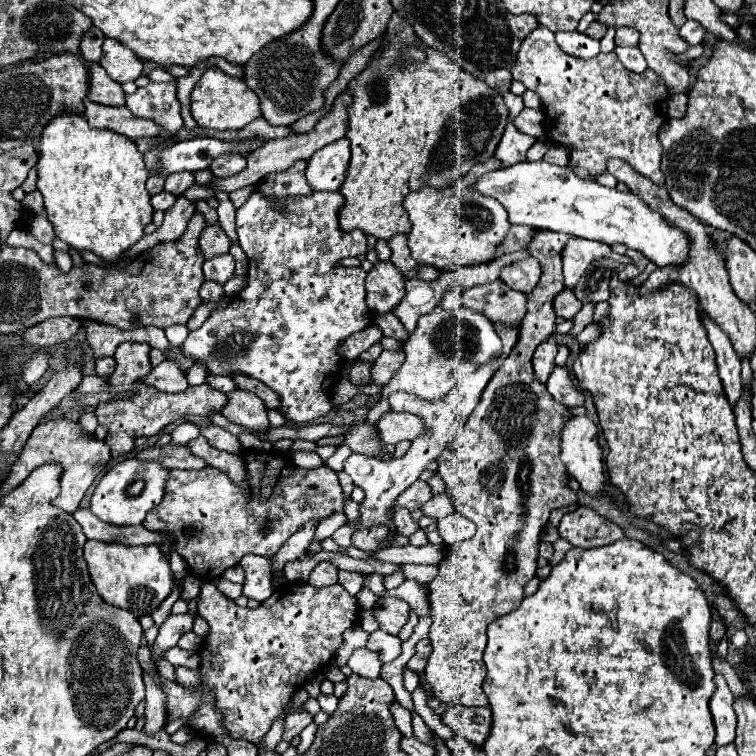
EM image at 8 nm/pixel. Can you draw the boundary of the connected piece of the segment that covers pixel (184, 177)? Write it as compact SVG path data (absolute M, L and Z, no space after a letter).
M177 172L177 174L169 174L165 178L165 192L171 192L175 196L181 196L189 186L195 184L195 178L191 172Z

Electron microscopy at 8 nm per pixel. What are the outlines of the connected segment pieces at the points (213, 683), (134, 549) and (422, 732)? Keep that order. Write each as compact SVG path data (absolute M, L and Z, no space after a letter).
M205 582L205 584L201 586L201 594L199 594L199 602L197 602L197 612L199 612L199 616L203 616L203 618L209 622L209 634L203 638L203 644L201 644L201 648L199 648L199 668L197 668L197 672L199 672L199 678L201 678L201 686L199 686L197 690L189 690L189 688L185 688L185 686L181 686L179 682L171 682L171 680L167 680L167 678L163 678L163 676L159 674L157 680L161 678L161 688L163 688L165 698L167 698L167 706L165 706L165 708L167 708L167 718L165 718L165 720L167 720L167 722L169 722L169 720L185 720L185 722L191 720L191 718L195 716L195 712L199 710L203 692L209 690L209 692L215 694L215 708L217 708L217 710L221 712L221 716L223 716L223 728L225 728L225 732L227 732L231 738L247 740L247 742L253 742L255 746L259 746L259 742L261 742L261 738L265 736L265 732L267 732L267 730L271 728L271 724L283 714L285 704L289 702L289 698L293 696L293 692L295 692L297 688L301 688L301 684L305 684L311 674L321 672L321 670L331 662L331 658L335 656L335 652L343 646L343 632L345 632L347 628L351 628L351 626L357 622L357 610L359 610L357 598L351 596L341 584L331 584L331 586L325 586L325 588L317 588L317 586L311 586L311 584L307 584L307 582L305 582L305 584L303 584L303 582L285 582L285 584L281 584L281 588L275 588L275 590L273 590L273 594L271 594L269 600L261 602L259 608L251 610L251 608L239 608L233 600L229 600L227 596L223 596L223 594L215 588L213 582Z
M87 540L83 546L83 556L99 596L111 606L133 612L137 618L151 614L173 592L173 570L161 550L161 544L125 546Z
M413 714L413 732L415 732L415 738L423 744L429 744L429 746L435 746L435 740L437 736L429 730L429 726L421 720L419 714Z

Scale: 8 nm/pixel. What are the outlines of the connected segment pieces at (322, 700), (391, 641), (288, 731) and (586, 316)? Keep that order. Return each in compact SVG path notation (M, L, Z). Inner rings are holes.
M321 694L319 698L317 698L317 702L319 702L319 706L321 706L321 710L323 712L327 712L327 714L333 714L335 710L337 710L337 704L339 704L339 698L337 696L325 696L325 694Z
M375 630L369 636L367 648L377 652L381 662L385 662L385 664L393 662L395 658L401 656L401 640L399 640L399 636L393 636L393 634L387 634L387 632L381 632L381 630Z
M299 712L299 714L289 714L285 716L285 730L283 730L283 740L291 742L293 736L301 734L301 730L305 726L309 726L313 722L313 716L309 712Z
M589 302L589 304L583 304L583 308L581 308L581 312L573 318L573 322L575 322L575 328L573 328L573 332L571 332L571 336L577 336L587 324L591 324L593 322L593 310L595 310L595 304L593 302Z

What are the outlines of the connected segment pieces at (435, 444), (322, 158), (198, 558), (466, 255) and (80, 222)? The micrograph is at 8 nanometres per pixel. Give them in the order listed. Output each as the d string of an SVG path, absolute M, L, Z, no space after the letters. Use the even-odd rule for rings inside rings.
M497 360L497 364L485 364L485 368L479 368L473 376L465 378L461 384L455 384L451 388L449 396L445 396L445 400L439 400L437 404L429 404L429 402L425 402L417 396L409 396L405 392L393 392L389 396L391 408L397 412L411 412L411 414L419 416L425 424L425 432L411 442L411 448L401 458L381 460L381 458L371 458L371 456L363 456L363 454L351 454L345 460L343 470L351 476L355 486L365 490L365 502L359 506L359 512L361 512L361 526L359 528L367 528L373 524L391 526L387 514L389 514L389 510L393 510L393 500L405 488L409 488L419 478L419 474L427 468L427 464L431 460L435 460L453 442L453 436L457 436L457 432L463 428L465 420L469 418L469 414L477 406L483 388L491 380L491 376L499 370L499 366L501 366L501 360Z
M341 138L335 140L321 150L317 150L305 168L307 182L313 190L325 190L335 192L345 180L345 170L349 164L351 152L349 152L349 140Z
M213 424L201 428L201 434L217 450L239 454L245 466L247 490L237 488L223 470L213 466L205 466L201 470L169 470L165 496L157 508L147 512L143 522L147 530L169 530L175 534L177 552L195 576L213 580L227 568L237 566L239 560L251 552L259 556L273 556L273 552L277 552L283 542L299 532L309 520L321 522L333 512L345 510L345 494L331 468L319 466L303 470L297 468L291 456L281 450L245 450L237 436ZM267 518L273 520L273 528L263 532L261 520Z
M461 182L443 190L423 188L405 198L405 210L409 214L411 232L407 244L417 264L431 264L439 270L485 264L497 258L497 248L503 244L511 224L505 208L493 200L477 194L471 186Z
M63 114L51 120L45 128L39 154L37 188L43 194L45 210L57 238L79 252L93 252L109 264L119 260L133 244L143 238L143 230L151 222L155 210L151 206L151 196L145 190L149 174L145 172L143 156L137 152L133 140L109 130L93 130L81 114Z

